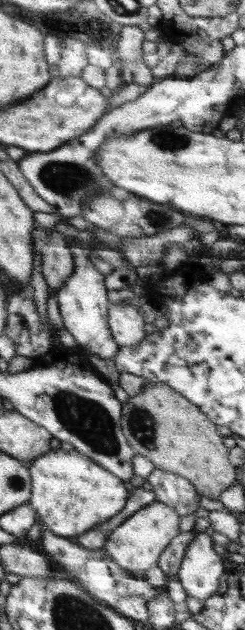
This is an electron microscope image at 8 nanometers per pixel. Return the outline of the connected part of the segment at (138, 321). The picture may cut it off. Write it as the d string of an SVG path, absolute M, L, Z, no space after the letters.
M126 299L120 303L110 304L108 322L111 326L112 338L119 346L138 345L144 341L144 316L136 304Z

